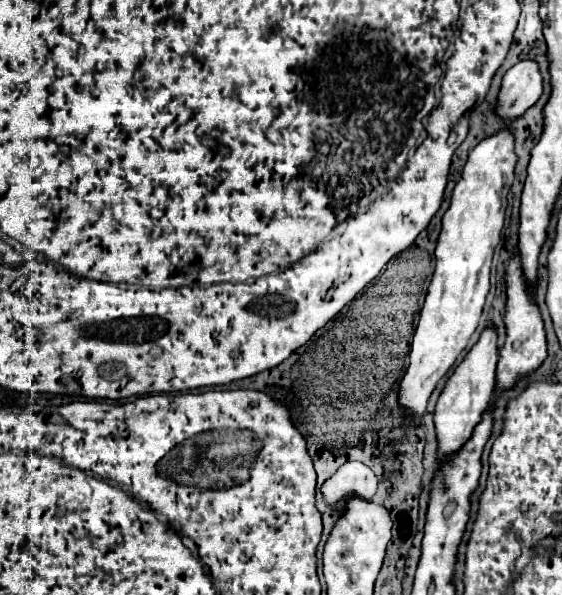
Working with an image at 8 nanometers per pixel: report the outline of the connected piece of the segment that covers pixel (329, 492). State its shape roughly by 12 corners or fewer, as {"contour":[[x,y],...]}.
{"contour":[[359,461],[345,463],[321,485],[329,507],[351,495],[371,499],[375,473]]}

